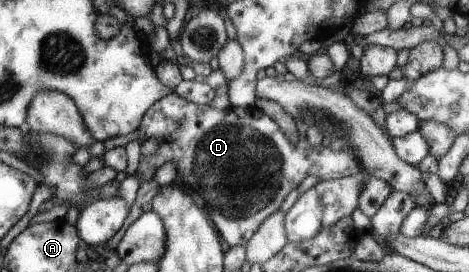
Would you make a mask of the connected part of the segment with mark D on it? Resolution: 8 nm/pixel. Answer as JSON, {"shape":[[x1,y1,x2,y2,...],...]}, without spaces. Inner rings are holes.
{"shape":[[169,93,166,97,159,99,151,105,147,114,142,118,142,124,133,133,123,136,108,138,103,141,105,150,109,151,116,147,125,147,132,140,142,140,156,136,159,138,159,150,157,153,143,157,139,163,136,174,140,182,152,180,152,176,159,166,166,162,177,164,178,180,190,186,192,190,202,196,204,208,210,211,215,226,222,233,223,240,229,246,243,245,249,242,254,236,262,222,270,214,277,212,285,196,299,186,302,180,309,175,319,176,320,181,340,179,354,175,363,170,357,154,351,149,341,151,330,150,325,144,310,146,306,136,300,136,297,148,289,150,289,140,281,132,281,128,263,113,256,106,234,107,230,105,226,109,215,108,214,106,199,106,190,103,187,99,180,97,177,93]]}

